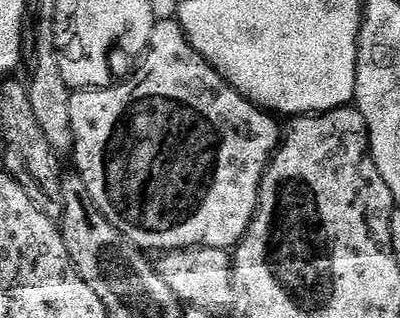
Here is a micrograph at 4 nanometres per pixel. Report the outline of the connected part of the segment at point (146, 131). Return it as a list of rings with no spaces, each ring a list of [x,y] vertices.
[[[176,19],[154,20],[145,55],[145,62],[142,63],[141,70],[134,75],[133,81],[125,81],[122,85],[114,83],[107,89],[78,89],[70,92],[71,131],[73,132],[71,160],[77,164],[74,165],[76,172],[81,174],[87,191],[91,191],[91,199],[97,204],[97,210],[139,250],[161,249],[157,251],[168,251],[170,249],[195,249],[198,247],[232,250],[241,242],[243,235],[253,221],[253,216],[257,210],[257,193],[261,190],[261,180],[265,174],[265,168],[269,166],[278,145],[281,143],[282,126],[280,124],[277,126],[278,118],[274,114],[250,103],[239,90],[232,89],[209,66],[207,59],[203,59],[203,55],[199,55],[199,51],[195,51],[195,47],[189,45],[189,40],[180,21]]]

